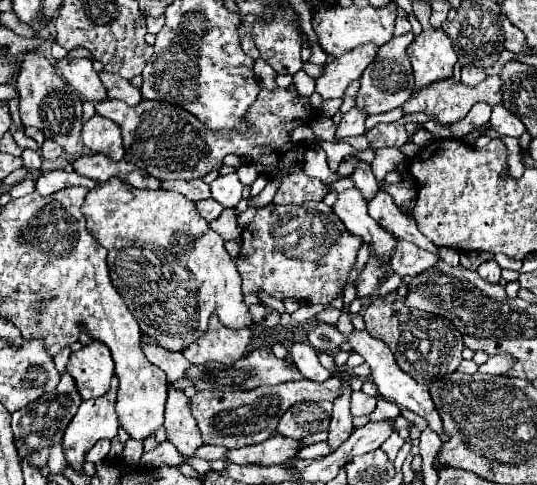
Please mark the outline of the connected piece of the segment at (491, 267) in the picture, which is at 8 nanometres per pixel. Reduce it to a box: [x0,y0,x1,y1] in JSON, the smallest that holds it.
[476,260,500,284]

